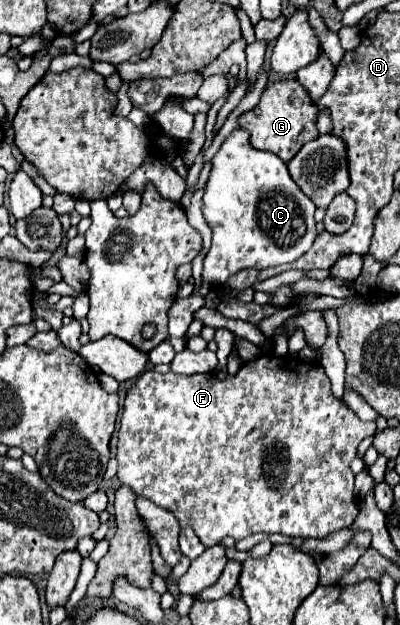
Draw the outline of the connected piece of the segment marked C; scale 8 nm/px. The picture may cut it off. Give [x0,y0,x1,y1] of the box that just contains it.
[203,131,317,287]

